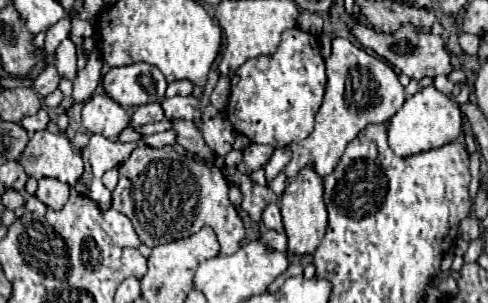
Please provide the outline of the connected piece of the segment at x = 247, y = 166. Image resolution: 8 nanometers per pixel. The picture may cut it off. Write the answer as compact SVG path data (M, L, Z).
M250 144L246 150L243 151L243 160L237 166L240 172L254 172L258 168L262 168L268 158L272 156L274 148L272 146L262 146L262 144Z

